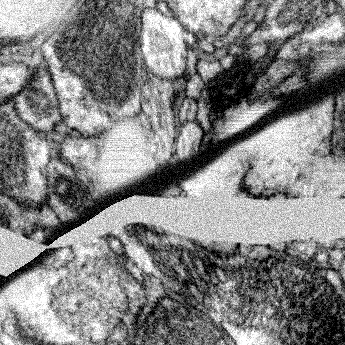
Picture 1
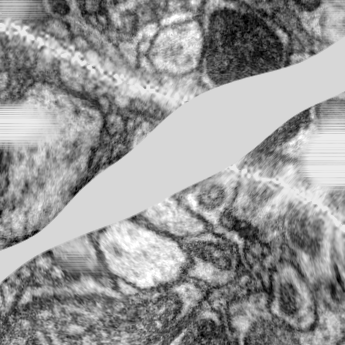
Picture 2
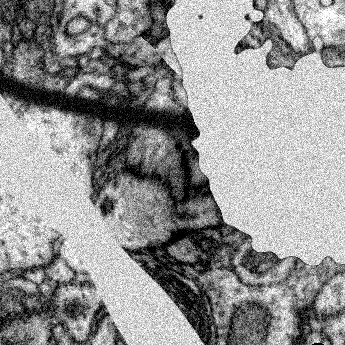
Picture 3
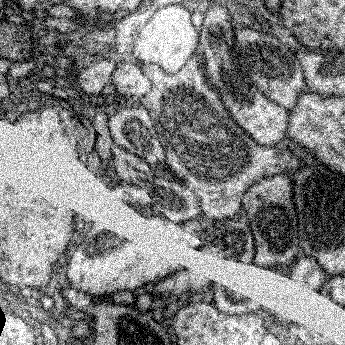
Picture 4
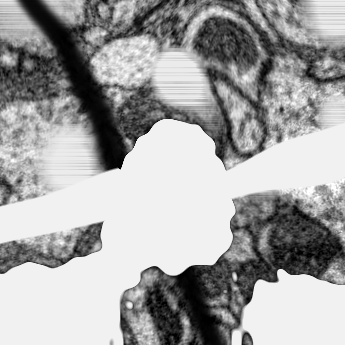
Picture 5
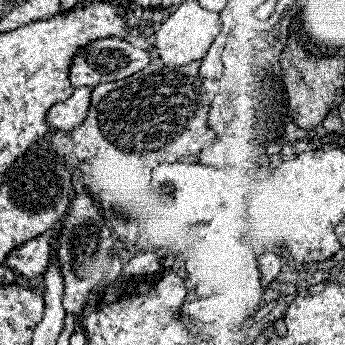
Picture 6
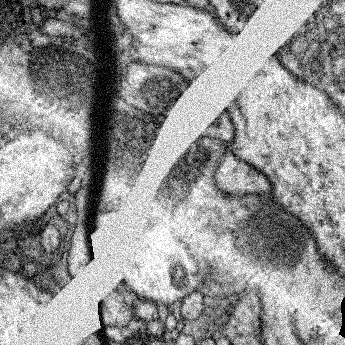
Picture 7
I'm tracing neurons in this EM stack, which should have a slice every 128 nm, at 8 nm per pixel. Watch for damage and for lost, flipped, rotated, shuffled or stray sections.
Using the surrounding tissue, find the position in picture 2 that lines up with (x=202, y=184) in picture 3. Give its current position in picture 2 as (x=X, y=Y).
(x=222, y=218)

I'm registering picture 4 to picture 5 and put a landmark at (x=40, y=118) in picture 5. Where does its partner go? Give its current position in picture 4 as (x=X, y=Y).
(x=53, y=120)

